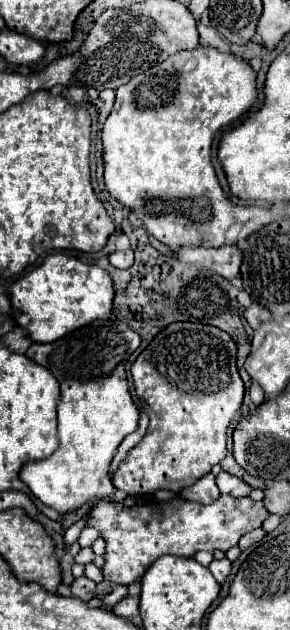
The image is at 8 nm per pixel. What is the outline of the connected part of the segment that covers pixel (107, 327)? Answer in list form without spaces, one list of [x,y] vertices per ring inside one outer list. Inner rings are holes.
[[[97,320],[73,334],[45,346],[31,344],[27,358],[45,366],[59,382],[59,448],[39,462],[21,468],[21,480],[29,490],[59,514],[67,514],[85,502],[97,502],[115,492],[109,478],[111,458],[121,440],[137,430],[139,408],[133,404],[125,376],[125,360],[141,344],[141,336],[121,320]]]

